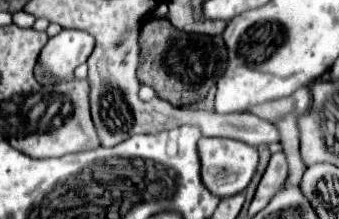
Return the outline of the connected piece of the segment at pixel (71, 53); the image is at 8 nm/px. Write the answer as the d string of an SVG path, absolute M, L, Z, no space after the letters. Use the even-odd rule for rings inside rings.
M61 30L57 36L49 38L41 50L39 62L45 64L47 72L57 80L73 78L73 70L83 64L93 52L95 40L89 32L81 30Z

